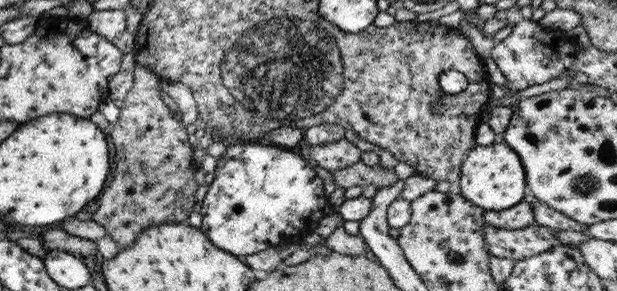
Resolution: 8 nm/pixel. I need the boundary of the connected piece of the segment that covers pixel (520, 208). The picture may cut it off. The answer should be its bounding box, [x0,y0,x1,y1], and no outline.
[482,200,536,230]

